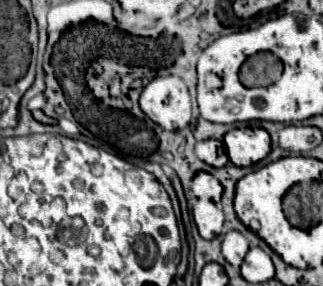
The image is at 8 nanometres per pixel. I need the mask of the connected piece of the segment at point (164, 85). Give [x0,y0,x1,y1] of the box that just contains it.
[140,75,192,129]

